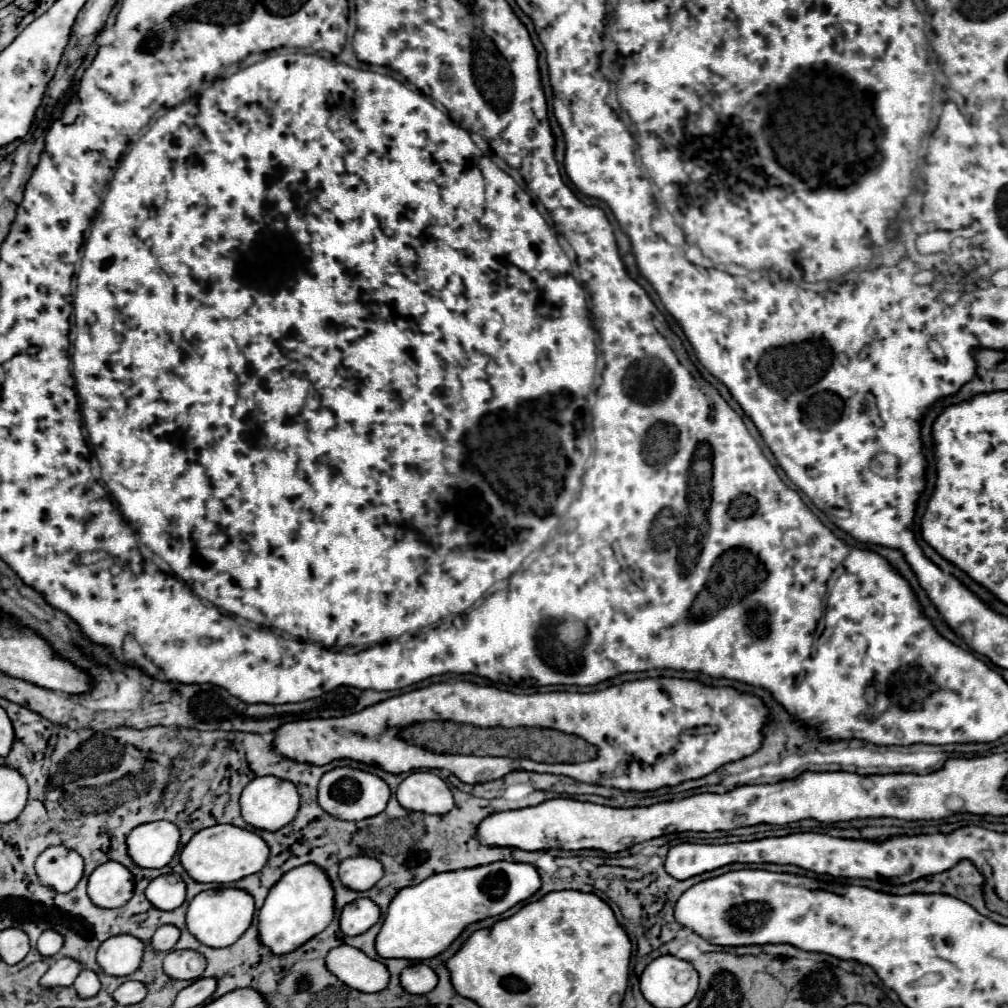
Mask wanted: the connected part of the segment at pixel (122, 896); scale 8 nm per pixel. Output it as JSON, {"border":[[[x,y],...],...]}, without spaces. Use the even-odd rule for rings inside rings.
{"border":[[[105,862],[89,876],[89,898],[99,908],[119,908],[133,896],[133,874],[119,862]]]}

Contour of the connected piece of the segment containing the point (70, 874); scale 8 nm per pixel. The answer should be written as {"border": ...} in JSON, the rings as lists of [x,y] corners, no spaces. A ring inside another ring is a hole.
{"border":[[[63,846],[47,848],[35,862],[35,872],[41,884],[55,892],[71,892],[83,876],[83,858]]]}

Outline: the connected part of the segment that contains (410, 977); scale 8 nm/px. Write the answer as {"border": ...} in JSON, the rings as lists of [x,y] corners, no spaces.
{"border":[[[411,964],[401,972],[401,986],[409,994],[427,994],[437,986],[437,974],[425,964]]]}

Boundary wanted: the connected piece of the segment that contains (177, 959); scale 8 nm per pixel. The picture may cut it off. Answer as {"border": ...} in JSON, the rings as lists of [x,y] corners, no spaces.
{"border":[[[173,950],[165,956],[163,970],[173,980],[197,980],[205,972],[205,958],[193,950]]]}

